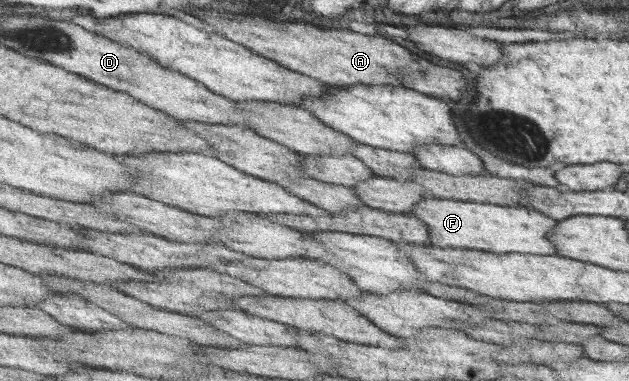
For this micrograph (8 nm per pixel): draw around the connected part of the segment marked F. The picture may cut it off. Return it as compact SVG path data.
M429 198L421 201L408 214L423 220L425 226L429 226L431 242L437 247L465 248L501 254L560 254L556 244L548 238L549 233L557 227L558 221L529 207Z

